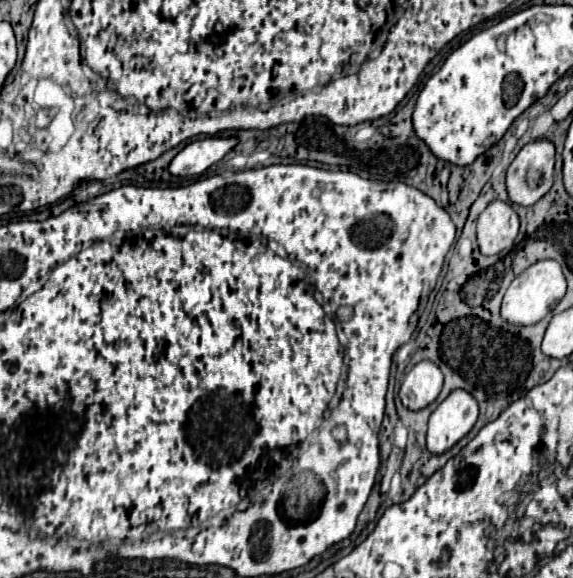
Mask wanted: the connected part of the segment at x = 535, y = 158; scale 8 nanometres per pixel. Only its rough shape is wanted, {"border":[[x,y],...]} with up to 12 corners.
{"border":[[535,140],[507,170],[513,204],[533,206],[553,186],[555,146]]}

